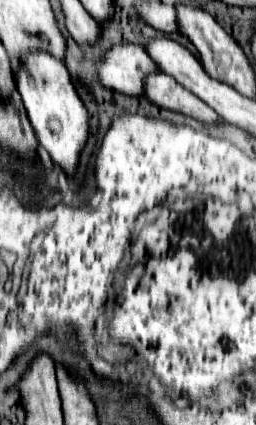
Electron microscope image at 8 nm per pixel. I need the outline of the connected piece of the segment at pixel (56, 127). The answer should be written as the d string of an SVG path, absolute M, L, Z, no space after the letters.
M38 52L38 54L32 54L28 62L18 68L16 86L40 146L50 154L52 162L60 166L66 176L74 176L80 162L80 152L88 140L90 118L88 118L88 110L84 102L80 100L70 80L68 70L64 68L64 64L58 64L54 56L48 56L46 52Z

